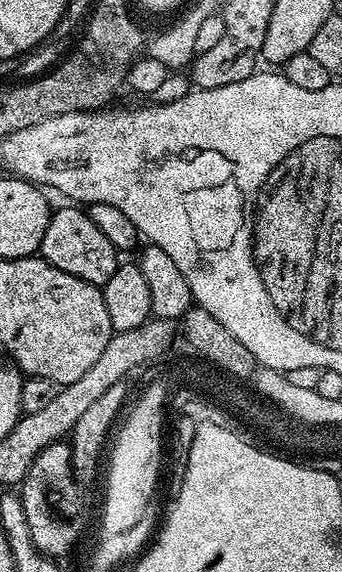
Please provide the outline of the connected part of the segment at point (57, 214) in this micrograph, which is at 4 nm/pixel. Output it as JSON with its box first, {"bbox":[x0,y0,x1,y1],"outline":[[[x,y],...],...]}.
{"bbox":[38,205,120,288],"outline":[[[75,205],[63,206],[67,207],[61,208],[60,211],[58,208],[52,214],[45,229],[45,237],[41,237],[38,254],[49,265],[61,269],[61,273],[73,273],[73,277],[81,277],[81,281],[89,281],[94,287],[102,288],[119,268],[120,252],[116,251],[109,237],[105,237],[105,233],[101,233],[97,225],[93,225],[86,210]]]}

